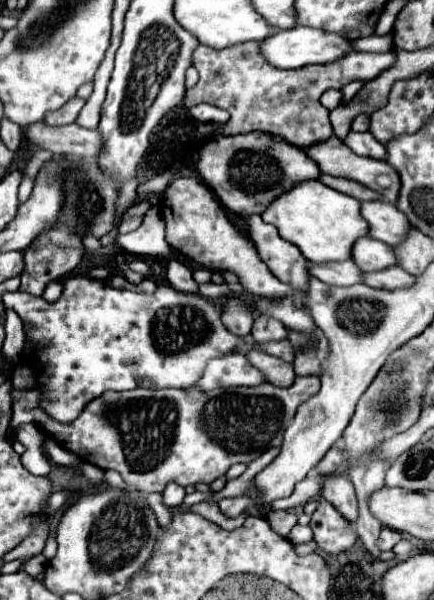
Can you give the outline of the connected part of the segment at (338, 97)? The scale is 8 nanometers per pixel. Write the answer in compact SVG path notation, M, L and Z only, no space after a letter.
M326 90L326 92L322 94L320 102L322 102L322 106L326 106L328 110L332 110L332 108L336 108L336 106L342 104L342 92L340 92L340 90Z

